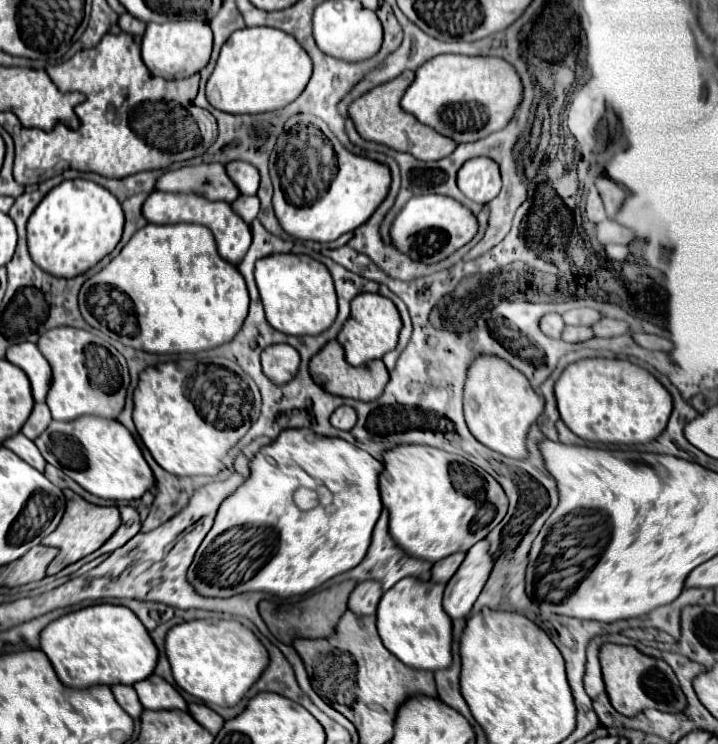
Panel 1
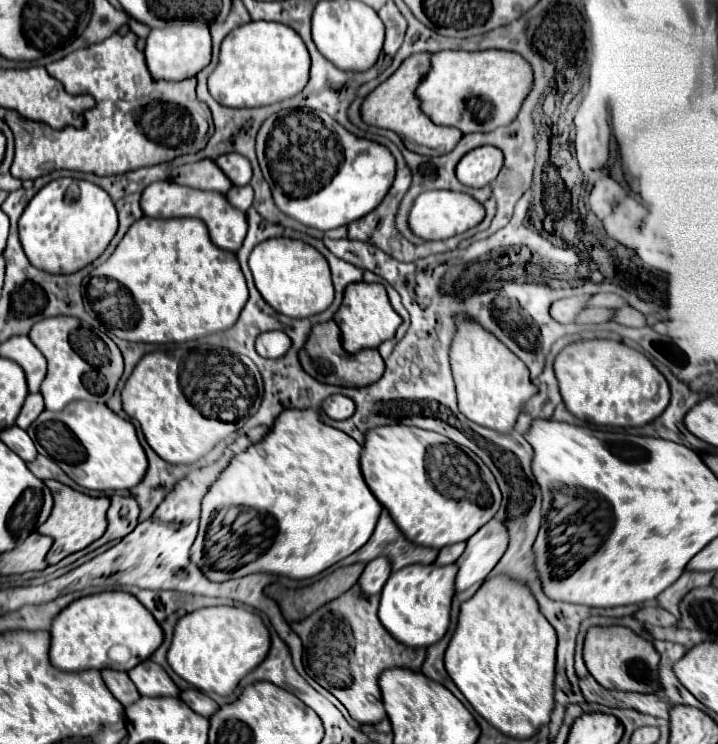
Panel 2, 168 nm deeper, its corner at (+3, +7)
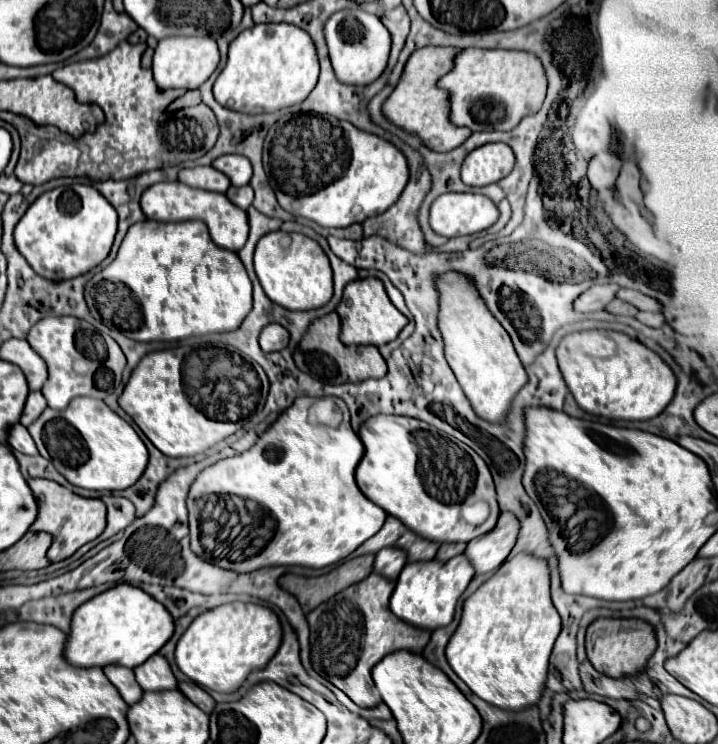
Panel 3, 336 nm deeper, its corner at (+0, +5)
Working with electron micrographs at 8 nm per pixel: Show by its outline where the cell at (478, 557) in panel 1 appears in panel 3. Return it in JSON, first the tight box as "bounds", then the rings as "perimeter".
{"bounds":[465,513,519,573],"perimeter":[[[501,513],[493,531],[467,543],[465,555],[477,573],[493,573],[507,559],[519,533],[519,519],[513,513]]]}

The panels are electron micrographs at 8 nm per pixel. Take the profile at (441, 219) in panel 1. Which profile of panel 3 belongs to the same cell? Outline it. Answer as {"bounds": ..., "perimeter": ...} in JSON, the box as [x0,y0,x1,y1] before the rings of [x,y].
{"bounds":[431,193,497,237],"perimeter":[[[447,193],[431,205],[431,227],[443,237],[473,235],[489,229],[497,219],[497,205],[479,193]]]}

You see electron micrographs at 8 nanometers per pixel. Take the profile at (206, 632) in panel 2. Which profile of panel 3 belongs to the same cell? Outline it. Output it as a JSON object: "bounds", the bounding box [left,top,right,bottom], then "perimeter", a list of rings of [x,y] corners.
{"bounds":[175,601,283,693],"perimeter":[[[235,601],[201,613],[179,639],[175,661],[197,685],[219,693],[233,693],[243,685],[251,671],[267,665],[277,653],[281,639],[283,629],[279,617],[269,607]]]}

